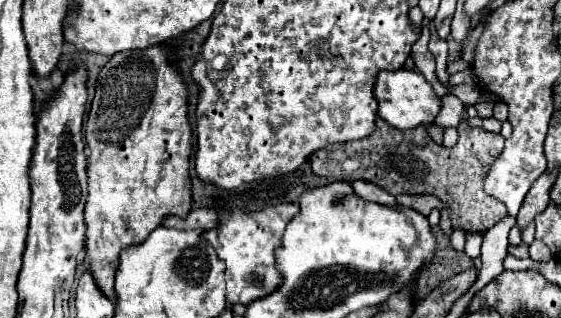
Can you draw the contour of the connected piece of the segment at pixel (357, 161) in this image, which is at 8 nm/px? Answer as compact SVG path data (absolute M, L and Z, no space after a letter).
M381 118L371 140L359 140L353 144L335 144L327 150L319 150L311 156L311 166L317 176L353 182L367 180L381 186L391 196L399 194L431 194L437 196L447 208L441 212L441 230L449 236L453 230L465 230L469 234L483 234L507 216L507 208L495 198L483 194L483 176L491 164L503 152L501 134L485 132L483 128L471 128L463 122L459 128L459 142L453 148L437 146L425 126L415 130L395 130Z

